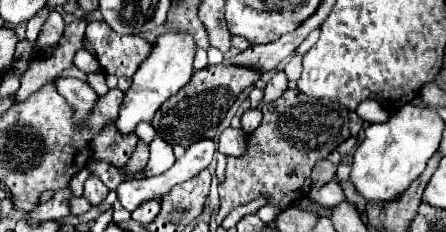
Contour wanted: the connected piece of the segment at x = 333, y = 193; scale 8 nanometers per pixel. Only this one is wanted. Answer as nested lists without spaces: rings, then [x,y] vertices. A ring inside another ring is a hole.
[[[330,180],[328,184],[324,184],[324,186],[318,188],[318,190],[312,190],[312,192],[308,194],[308,198],[310,198],[312,202],[318,202],[318,204],[324,206],[324,208],[334,208],[334,206],[338,206],[340,202],[346,200],[344,190],[342,190],[342,186],[340,186],[336,180]]]

